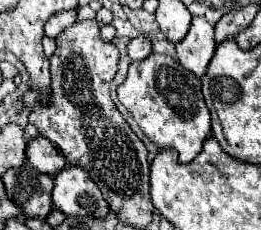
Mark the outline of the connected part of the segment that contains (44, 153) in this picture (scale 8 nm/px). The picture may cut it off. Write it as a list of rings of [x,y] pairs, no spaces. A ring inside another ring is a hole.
[[[45,137],[29,139],[27,143],[27,161],[41,173],[55,177],[61,169],[65,169],[65,159],[61,157],[61,151],[57,145],[53,145]]]

